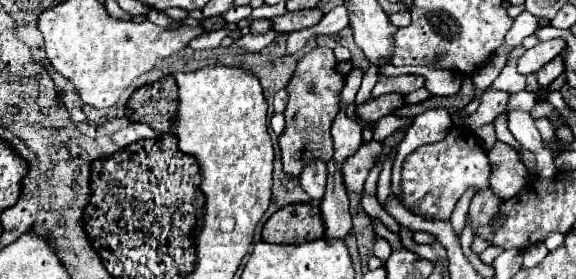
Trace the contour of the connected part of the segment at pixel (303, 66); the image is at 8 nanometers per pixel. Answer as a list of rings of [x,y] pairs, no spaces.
[[[318,46],[298,60],[296,70],[286,86],[288,90],[288,106],[284,110],[286,130],[280,136],[280,148],[282,148],[284,170],[292,176],[298,176],[310,160],[320,158],[328,162],[332,156],[330,124],[340,110],[338,100],[340,100],[340,90],[344,86],[344,76],[336,72],[336,64],[338,60],[334,58],[334,52],[330,48]]]

